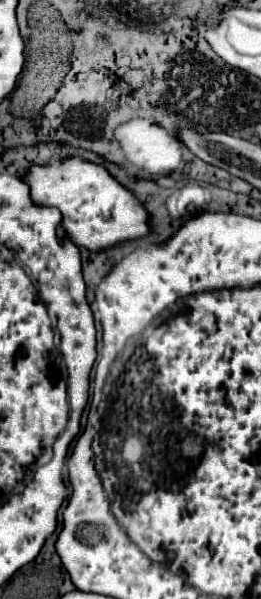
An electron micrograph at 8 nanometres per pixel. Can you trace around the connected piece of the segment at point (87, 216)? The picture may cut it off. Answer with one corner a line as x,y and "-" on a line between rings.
66,157
60,163
48,163
44,167
32,165
28,175
22,175
30,185
30,197
36,205
50,205
60,209
62,223
58,227
60,241
70,239
74,245
88,249
92,255
108,251
120,243
134,241
152,231
150,213
136,193
120,185
102,165
84,161
80,157

